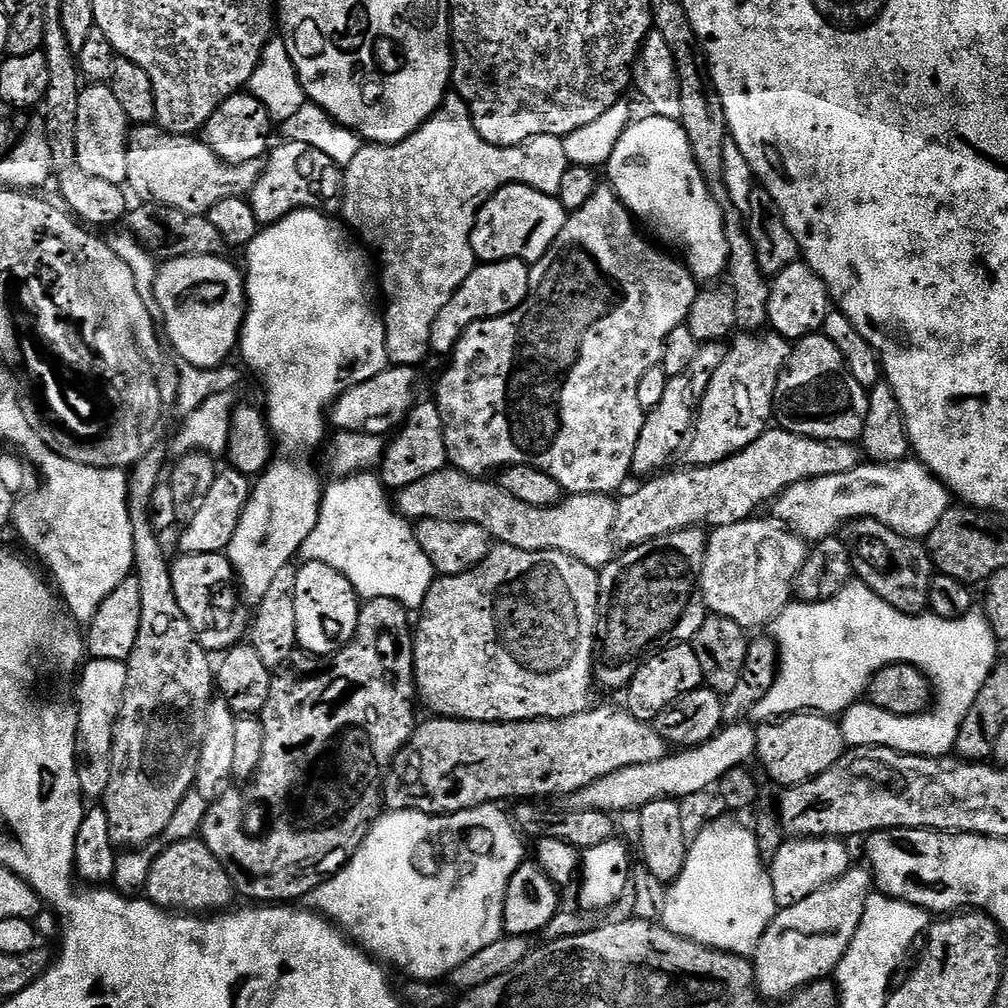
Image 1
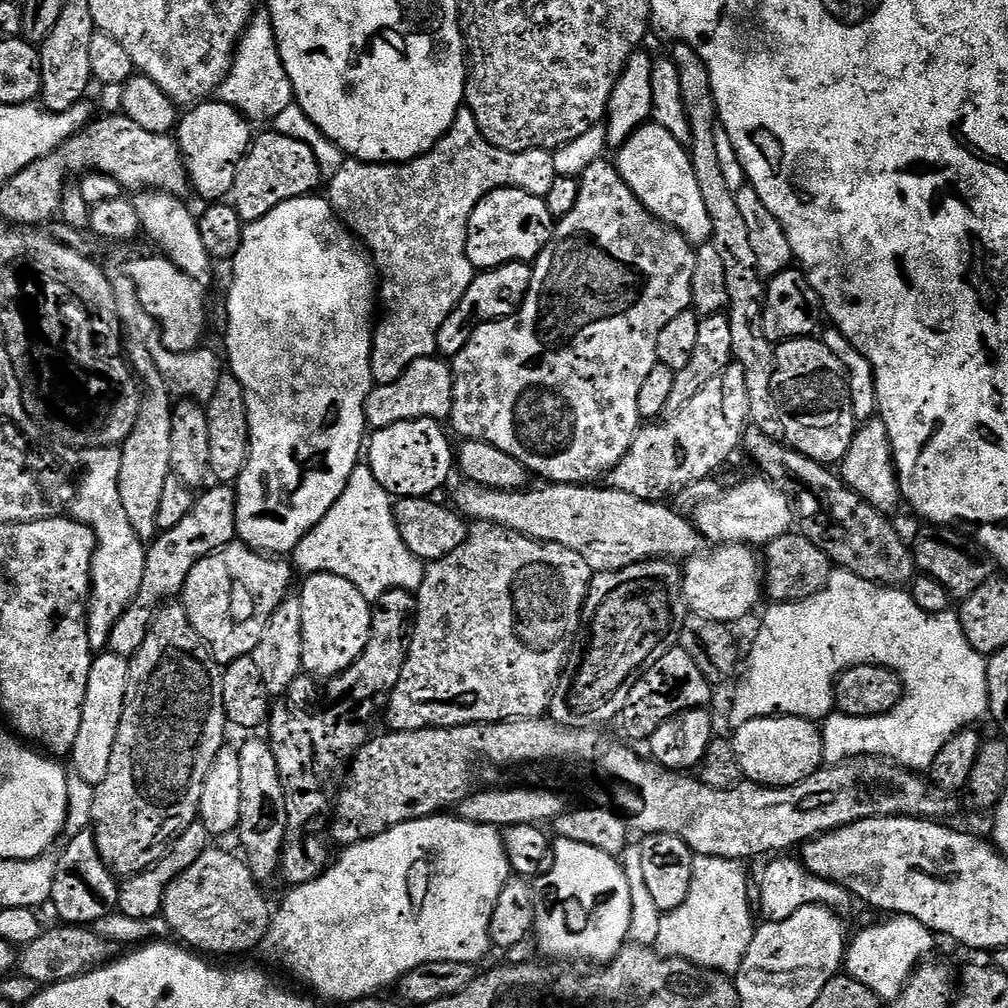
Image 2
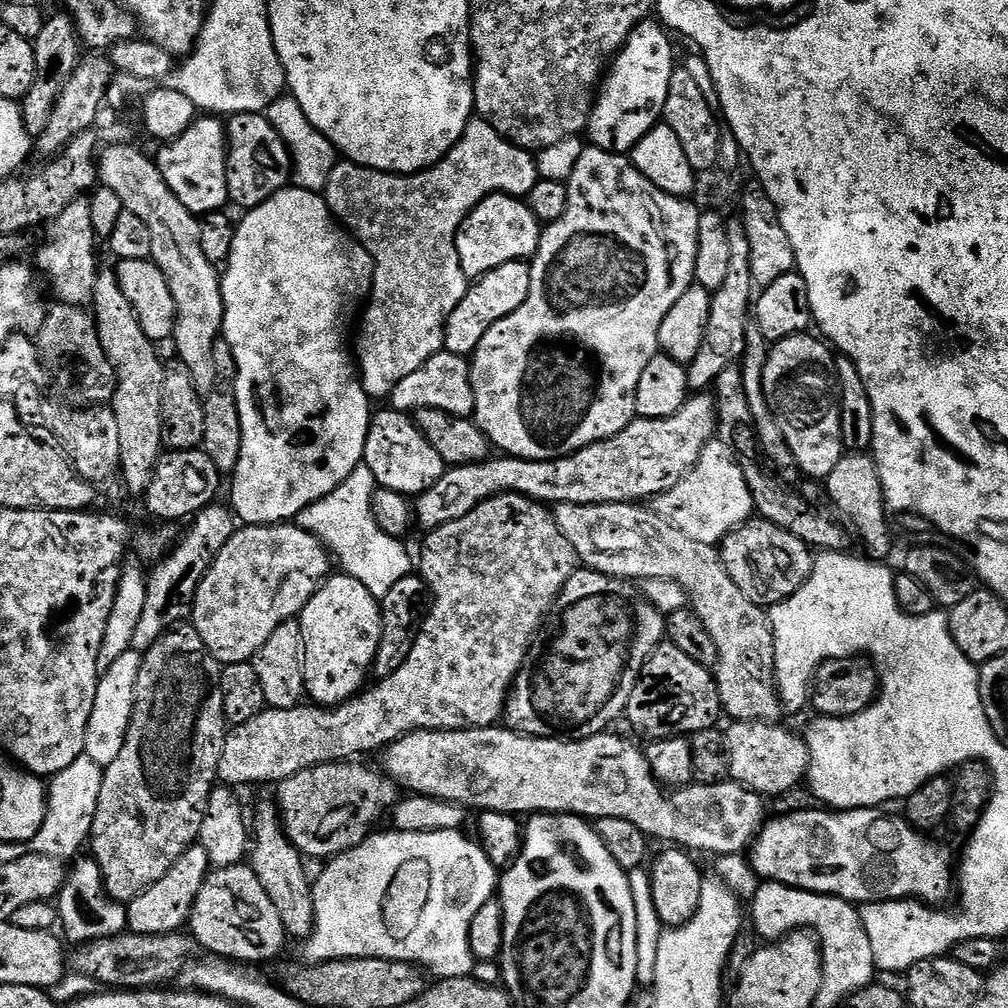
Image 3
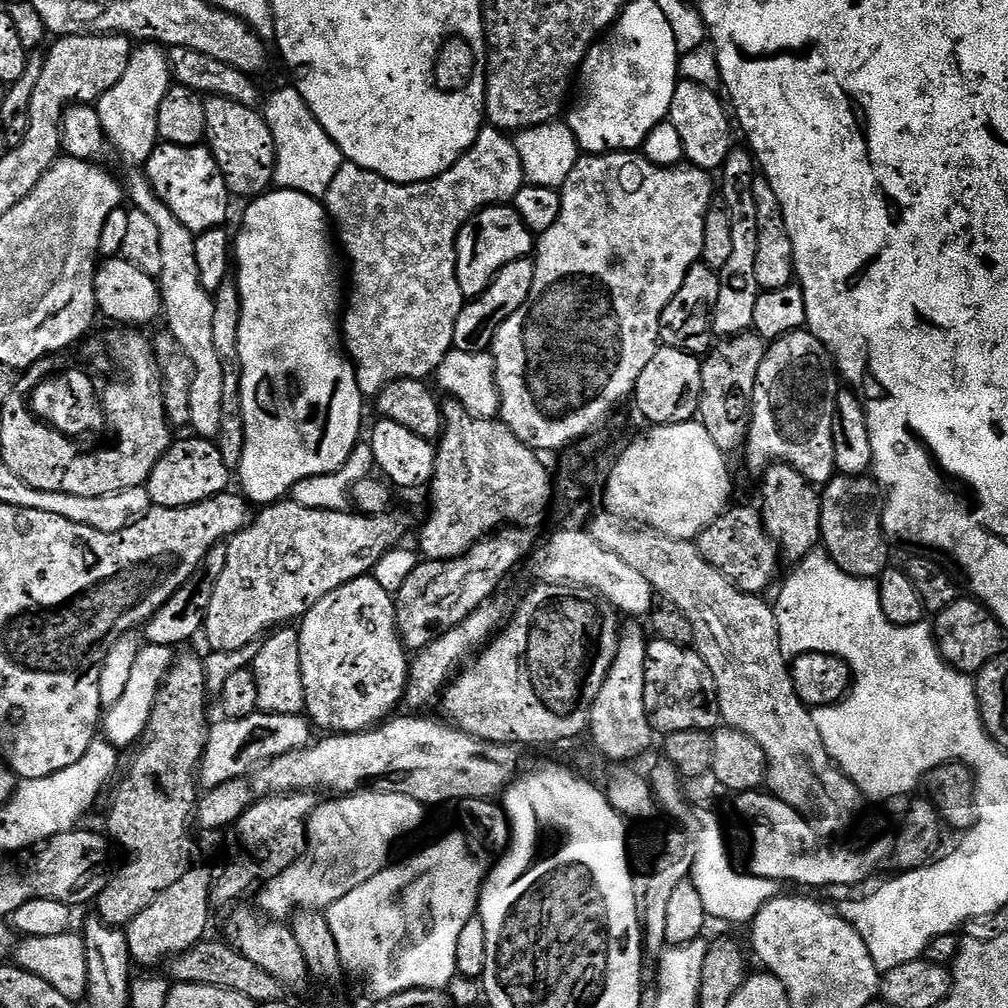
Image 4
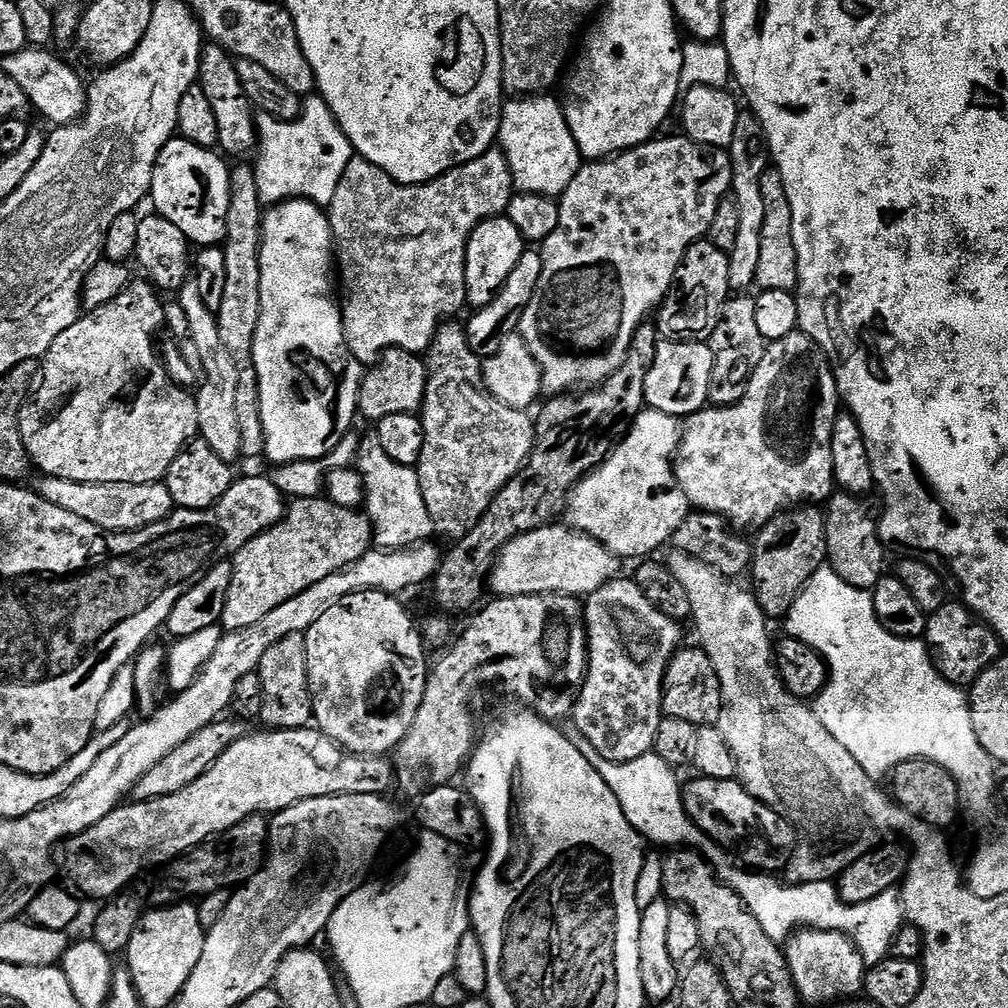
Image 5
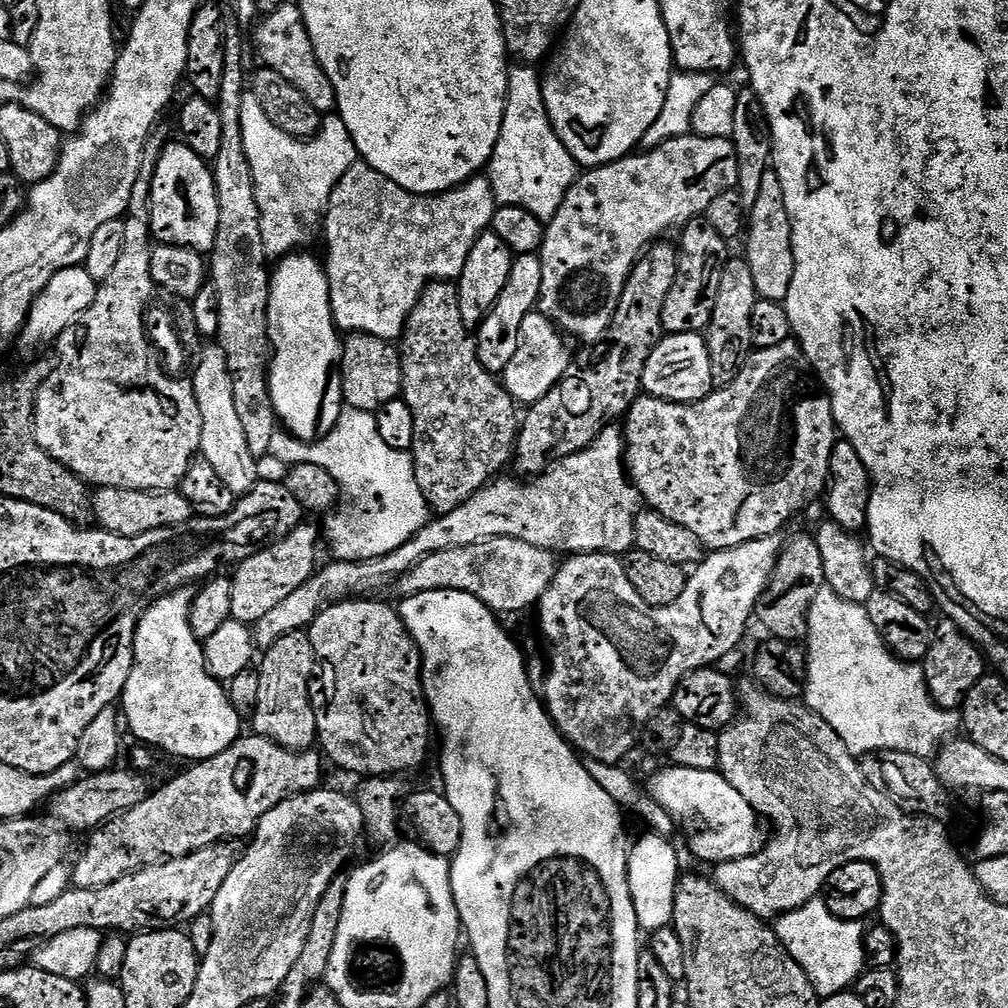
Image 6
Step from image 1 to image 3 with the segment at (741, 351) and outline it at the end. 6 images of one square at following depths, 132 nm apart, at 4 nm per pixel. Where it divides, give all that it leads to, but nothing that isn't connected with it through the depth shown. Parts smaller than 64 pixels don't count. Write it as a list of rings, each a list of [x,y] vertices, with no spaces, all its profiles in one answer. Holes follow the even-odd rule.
[[[708,394],[689,395],[673,416],[654,418],[653,420],[635,419],[618,434],[605,440],[594,442],[568,456],[559,456],[556,460],[527,460],[507,454],[489,458],[482,464],[458,464],[449,467],[426,491],[420,493],[414,500],[414,516],[424,530],[438,526],[446,526],[446,522],[458,522],[458,518],[466,518],[470,510],[474,510],[482,502],[492,496],[501,496],[504,492],[516,492],[536,500],[545,506],[558,504],[630,504],[633,502],[648,502],[668,492],[678,484],[680,479],[694,467],[702,450],[717,435],[716,401]]]

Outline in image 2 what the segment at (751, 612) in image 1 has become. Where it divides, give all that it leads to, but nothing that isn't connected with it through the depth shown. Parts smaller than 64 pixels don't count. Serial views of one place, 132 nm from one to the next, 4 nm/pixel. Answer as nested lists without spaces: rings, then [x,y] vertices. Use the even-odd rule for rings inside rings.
[[[721,544],[711,550],[698,556],[689,556],[683,561],[682,599],[691,615],[710,618],[732,626],[735,625],[735,620],[740,620],[755,610],[760,596],[762,600],[762,560],[757,553],[756,556],[752,553],[755,551],[747,544]]]

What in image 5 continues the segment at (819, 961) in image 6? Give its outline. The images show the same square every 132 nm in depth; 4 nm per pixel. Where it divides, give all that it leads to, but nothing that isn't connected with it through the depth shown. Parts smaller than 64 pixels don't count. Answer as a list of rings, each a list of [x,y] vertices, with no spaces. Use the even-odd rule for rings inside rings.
[[[732,872],[725,875],[725,883],[743,899],[744,905],[762,925],[762,930],[771,940],[784,944],[797,931],[817,928],[819,932],[841,932],[850,937],[862,954],[865,965],[871,966],[887,960],[892,952],[892,942],[901,928],[905,927],[904,906],[895,891],[878,894],[870,902],[847,904],[836,893],[833,881],[810,882],[806,884],[778,884],[767,873]]]

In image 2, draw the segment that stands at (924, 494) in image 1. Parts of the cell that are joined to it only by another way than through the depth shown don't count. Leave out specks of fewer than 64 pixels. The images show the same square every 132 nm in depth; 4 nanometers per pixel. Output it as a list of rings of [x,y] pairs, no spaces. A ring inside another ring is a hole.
[[[759,479],[744,480],[741,484],[726,489],[724,496],[712,496],[697,506],[694,523],[705,541],[716,546],[721,544],[767,546],[774,538],[787,536],[793,531],[793,501],[781,492],[771,480]]]

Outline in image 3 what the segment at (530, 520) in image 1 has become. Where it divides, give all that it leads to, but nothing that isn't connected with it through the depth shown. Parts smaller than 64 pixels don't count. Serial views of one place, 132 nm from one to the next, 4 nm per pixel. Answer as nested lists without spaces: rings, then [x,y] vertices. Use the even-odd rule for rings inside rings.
[[[639,503],[558,504],[554,515],[558,530],[570,538],[583,567],[629,582],[673,580],[683,586],[692,611],[702,618],[718,652],[714,675],[720,706],[733,721],[776,722],[782,705],[774,675],[774,634],[768,612],[759,608],[726,574],[719,551],[706,542],[694,542],[670,526],[655,511]]]

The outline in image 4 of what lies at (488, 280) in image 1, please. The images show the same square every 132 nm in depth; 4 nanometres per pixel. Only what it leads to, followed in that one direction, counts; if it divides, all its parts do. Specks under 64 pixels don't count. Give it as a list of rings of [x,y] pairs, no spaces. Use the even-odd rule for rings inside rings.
[[[532,258],[515,260],[510,262],[510,266],[502,266],[492,285],[481,296],[469,299],[458,314],[458,322],[454,322],[453,349],[458,352],[489,351],[496,331],[520,309],[522,302],[530,298],[530,286],[534,286],[535,269],[536,261]]]

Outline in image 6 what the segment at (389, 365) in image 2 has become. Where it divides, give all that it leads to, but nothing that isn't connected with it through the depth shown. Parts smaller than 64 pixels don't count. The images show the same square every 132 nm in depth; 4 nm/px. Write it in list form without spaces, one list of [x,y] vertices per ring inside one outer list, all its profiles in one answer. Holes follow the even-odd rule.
[[[366,163],[350,166],[350,170],[342,174],[338,186],[334,186],[322,216],[324,236],[328,239],[326,271],[330,306],[337,329],[344,334],[365,332],[389,342],[399,341],[418,298],[428,285],[459,281],[466,258],[470,258],[470,250],[474,250],[474,242],[491,229],[497,207],[492,183],[484,174],[474,176],[448,192],[420,196],[378,174],[378,170]]]

